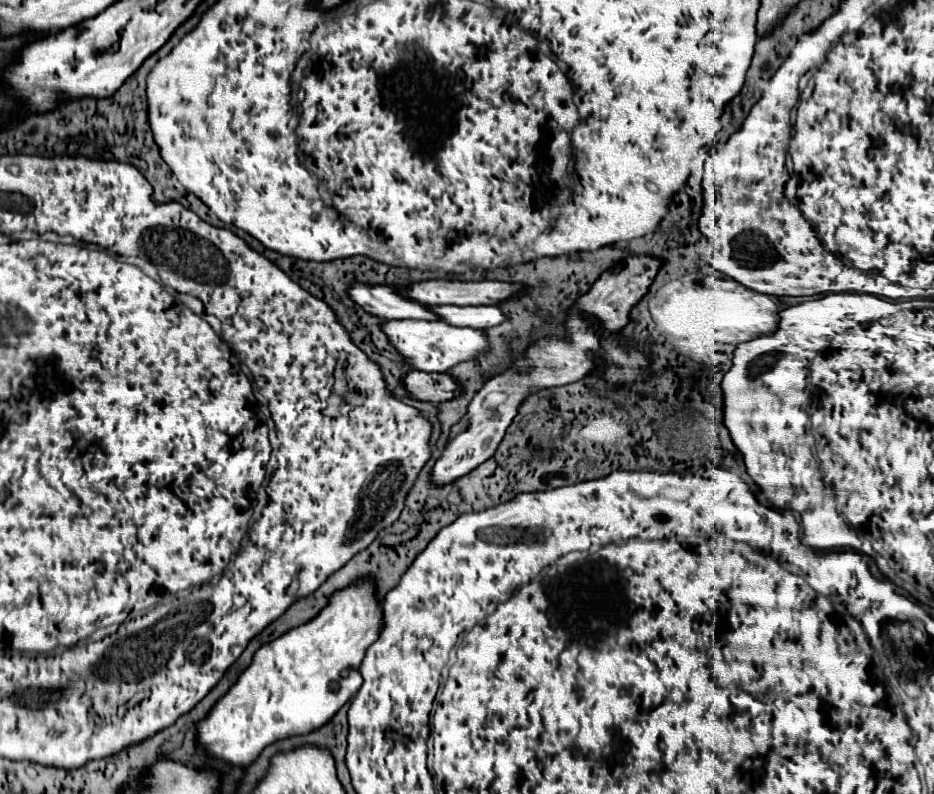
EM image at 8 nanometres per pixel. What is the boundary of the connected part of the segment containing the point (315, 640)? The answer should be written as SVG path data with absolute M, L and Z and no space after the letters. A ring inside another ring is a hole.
M363 578L357 584L335 592L329 598L329 604L311 622L289 630L281 638L263 644L257 650L251 666L241 674L237 684L215 704L209 716L197 724L199 744L211 756L227 760L235 766L249 766L263 752L265 746L283 738L309 734L325 726L337 714L337 710L345 706L351 700L351 696L355 696L361 688L363 678L357 672L357 668L365 656L365 650L377 640L381 620L383 610L375 600L375 588L369 578ZM343 670L349 672L347 678L341 678Z

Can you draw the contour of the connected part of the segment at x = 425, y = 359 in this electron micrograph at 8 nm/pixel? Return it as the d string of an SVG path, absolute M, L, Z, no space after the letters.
M385 320L381 330L387 334L389 342L403 356L403 360L421 372L445 372L447 368L471 360L487 348L483 330L457 328L443 322L425 322L425 320Z

